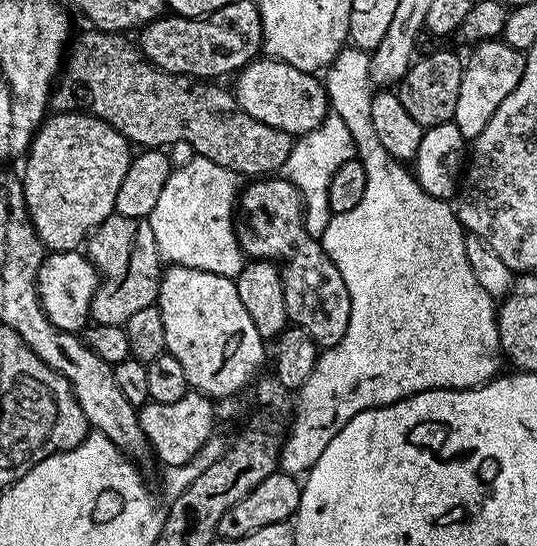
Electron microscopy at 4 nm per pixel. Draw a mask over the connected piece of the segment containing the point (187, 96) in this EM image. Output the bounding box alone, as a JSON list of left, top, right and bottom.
[49,30,293,178]

